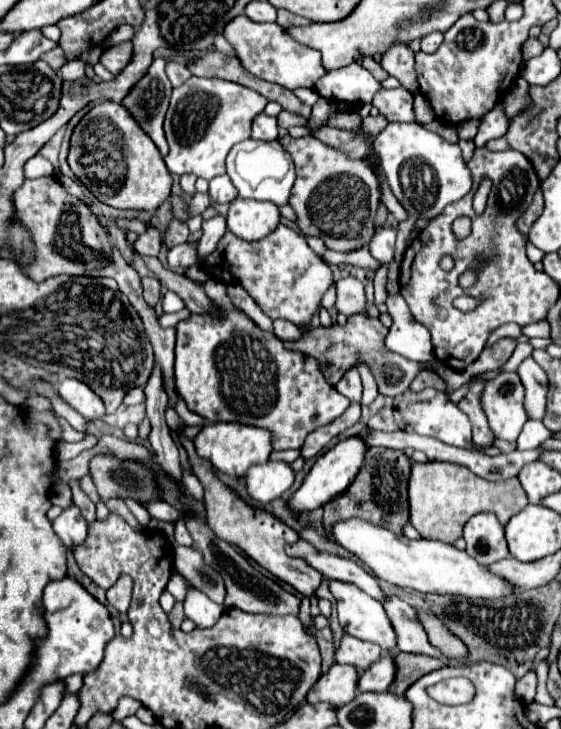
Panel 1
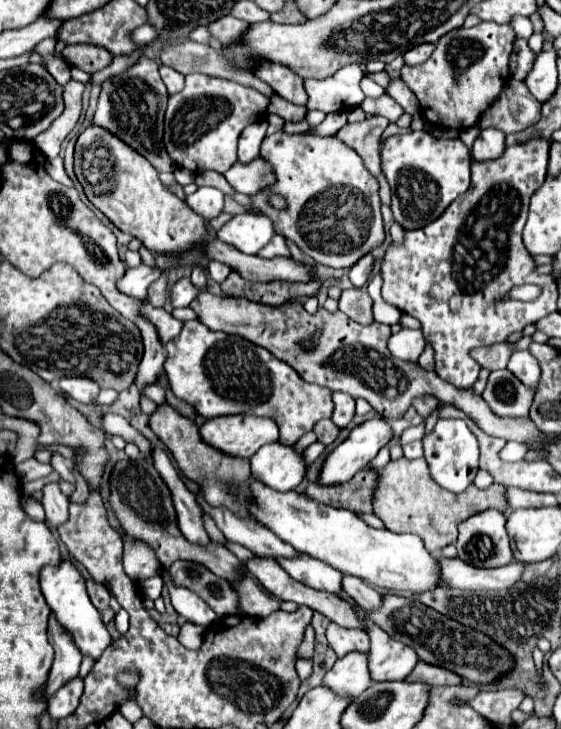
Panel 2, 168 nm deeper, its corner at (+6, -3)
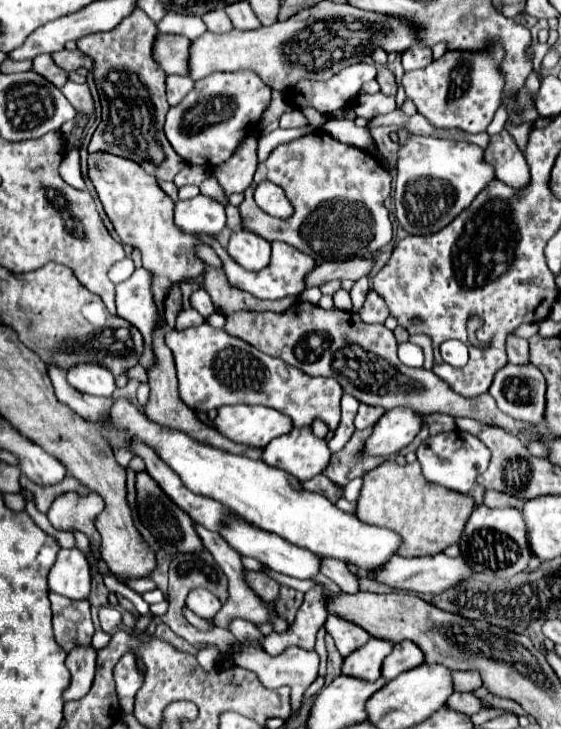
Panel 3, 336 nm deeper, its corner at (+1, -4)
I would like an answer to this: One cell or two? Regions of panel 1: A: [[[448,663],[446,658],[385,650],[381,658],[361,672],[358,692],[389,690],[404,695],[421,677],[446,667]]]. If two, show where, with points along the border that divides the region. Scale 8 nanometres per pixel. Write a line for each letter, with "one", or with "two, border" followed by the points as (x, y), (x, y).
A: two, border (396, 652), (396, 673), (395, 678), (388, 687), (389, 689)

